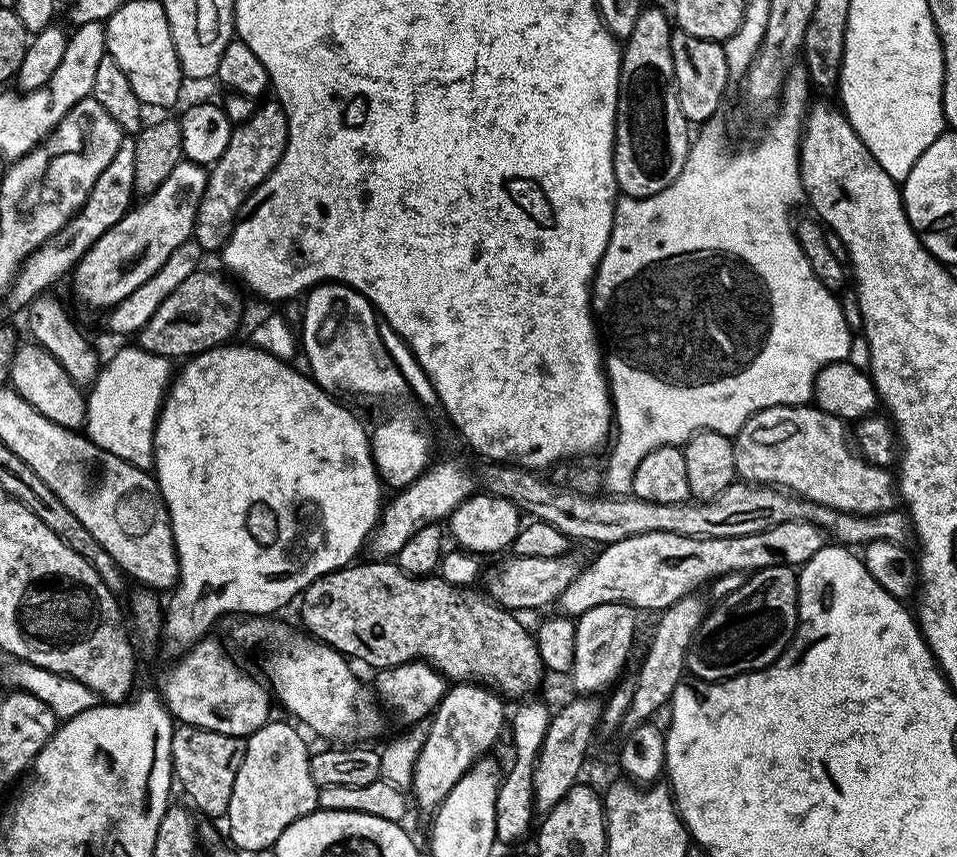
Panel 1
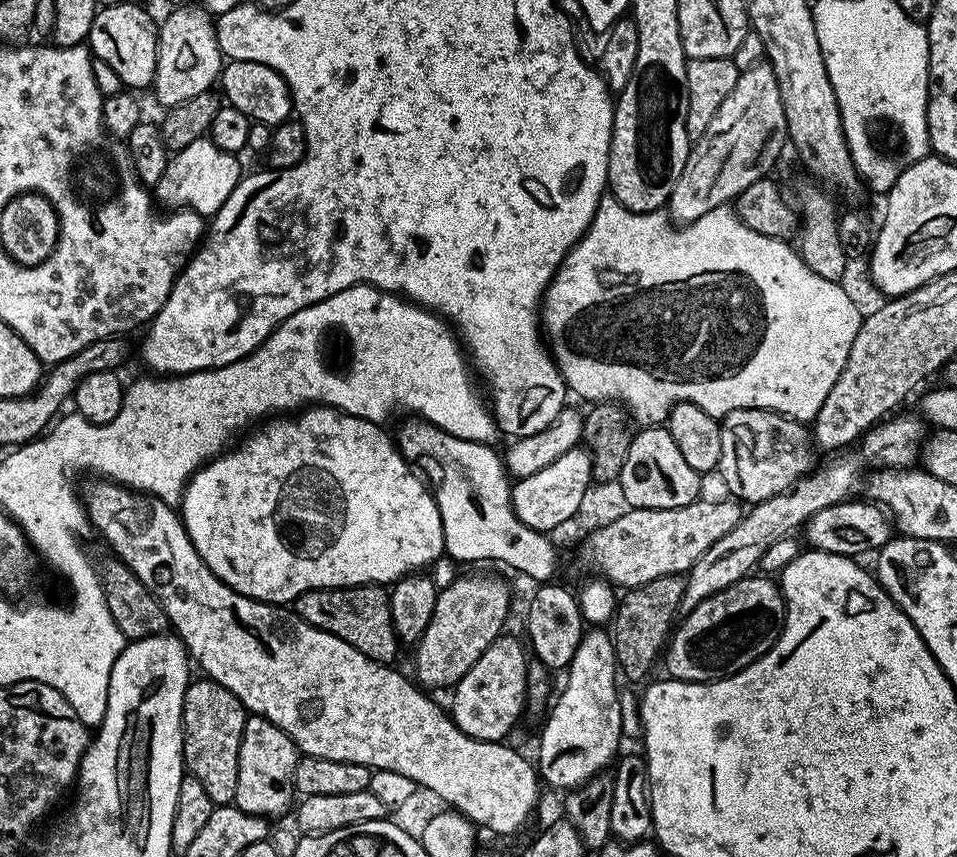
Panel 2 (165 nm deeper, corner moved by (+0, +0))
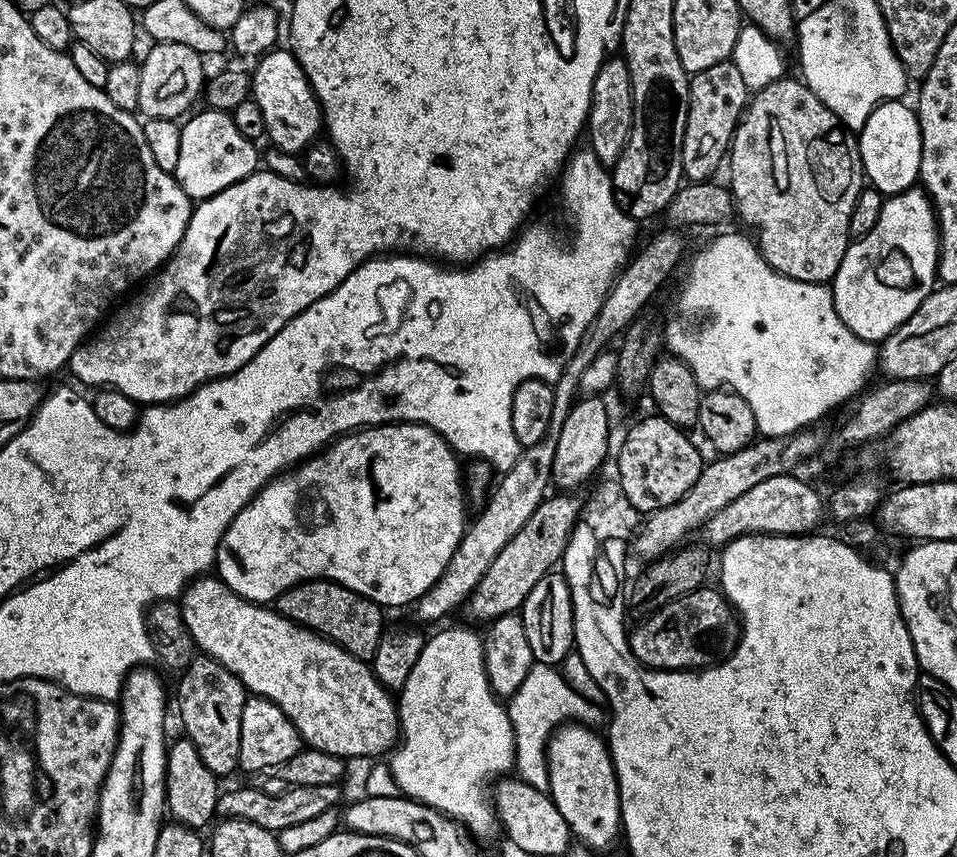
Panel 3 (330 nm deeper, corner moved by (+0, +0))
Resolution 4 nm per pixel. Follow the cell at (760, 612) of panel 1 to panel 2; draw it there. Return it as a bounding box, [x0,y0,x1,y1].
[662,574,784,684]

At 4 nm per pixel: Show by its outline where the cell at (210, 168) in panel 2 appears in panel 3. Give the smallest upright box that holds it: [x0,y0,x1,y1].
[174,107,258,202]

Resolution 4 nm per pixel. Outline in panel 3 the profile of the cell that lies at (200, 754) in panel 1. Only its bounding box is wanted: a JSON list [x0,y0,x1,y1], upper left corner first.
[176,654,246,778]

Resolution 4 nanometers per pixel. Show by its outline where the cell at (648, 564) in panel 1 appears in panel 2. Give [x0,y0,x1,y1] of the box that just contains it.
[802,498,894,558]

